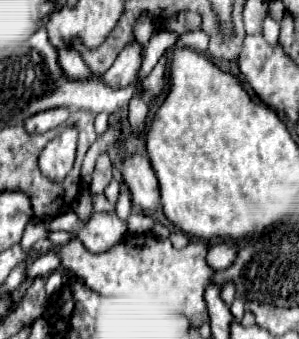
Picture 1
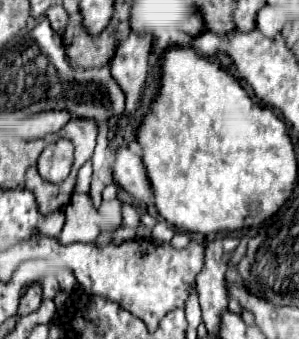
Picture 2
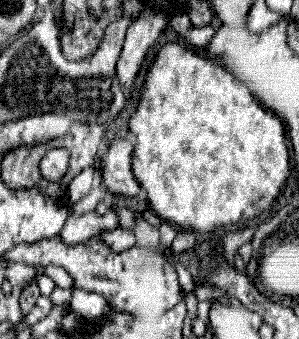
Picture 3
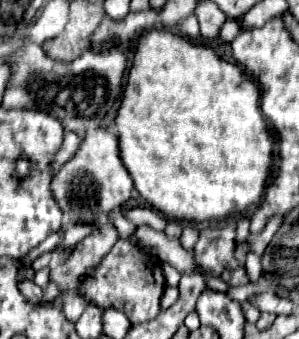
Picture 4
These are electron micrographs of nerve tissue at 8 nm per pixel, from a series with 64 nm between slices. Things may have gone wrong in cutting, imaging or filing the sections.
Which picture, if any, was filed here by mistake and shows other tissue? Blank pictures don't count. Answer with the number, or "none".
none

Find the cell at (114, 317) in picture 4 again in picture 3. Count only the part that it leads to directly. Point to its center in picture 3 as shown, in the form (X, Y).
(88, 306)

